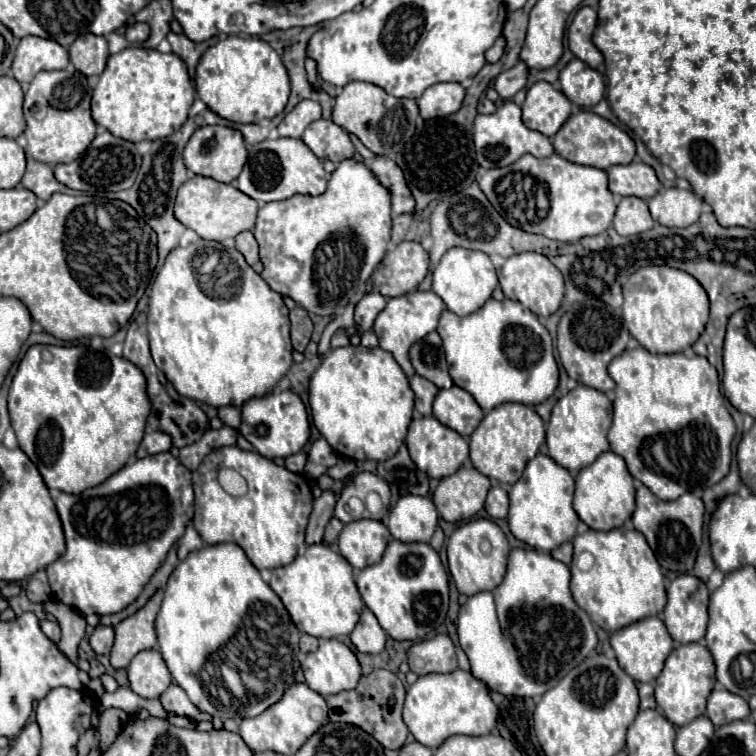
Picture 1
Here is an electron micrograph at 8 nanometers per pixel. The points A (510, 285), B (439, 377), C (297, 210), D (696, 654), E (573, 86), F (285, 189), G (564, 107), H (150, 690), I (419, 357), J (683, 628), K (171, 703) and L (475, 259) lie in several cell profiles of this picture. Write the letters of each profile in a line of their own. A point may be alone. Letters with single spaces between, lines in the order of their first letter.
A
B I
C
D
E
F
G
H
J
K
L

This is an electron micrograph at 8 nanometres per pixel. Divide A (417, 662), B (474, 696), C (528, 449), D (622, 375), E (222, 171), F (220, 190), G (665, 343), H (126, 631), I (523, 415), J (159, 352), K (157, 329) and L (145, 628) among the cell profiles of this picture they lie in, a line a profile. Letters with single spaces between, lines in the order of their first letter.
A
B
C I
D
E
F
G
H L
J K

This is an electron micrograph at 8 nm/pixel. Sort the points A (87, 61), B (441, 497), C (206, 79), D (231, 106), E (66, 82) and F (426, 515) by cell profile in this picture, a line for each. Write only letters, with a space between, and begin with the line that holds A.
A
B
C D
E
F

